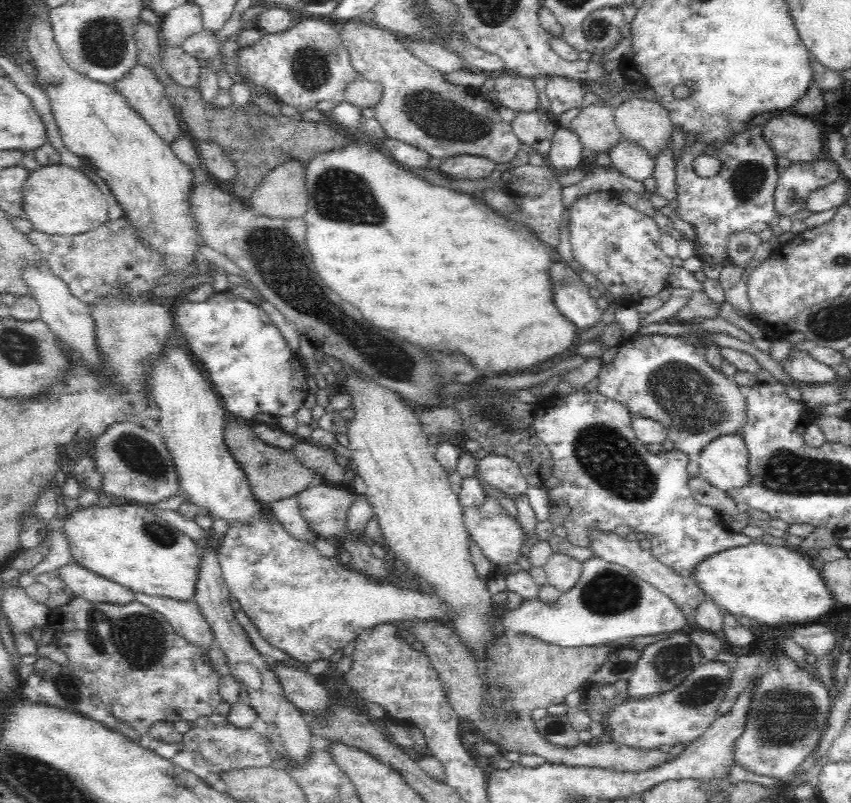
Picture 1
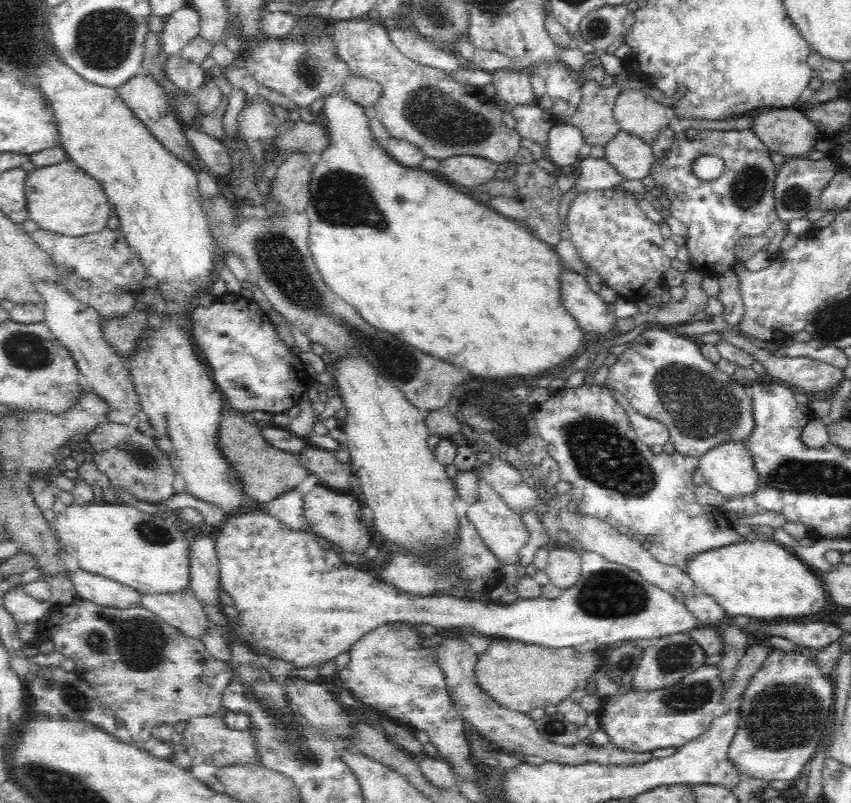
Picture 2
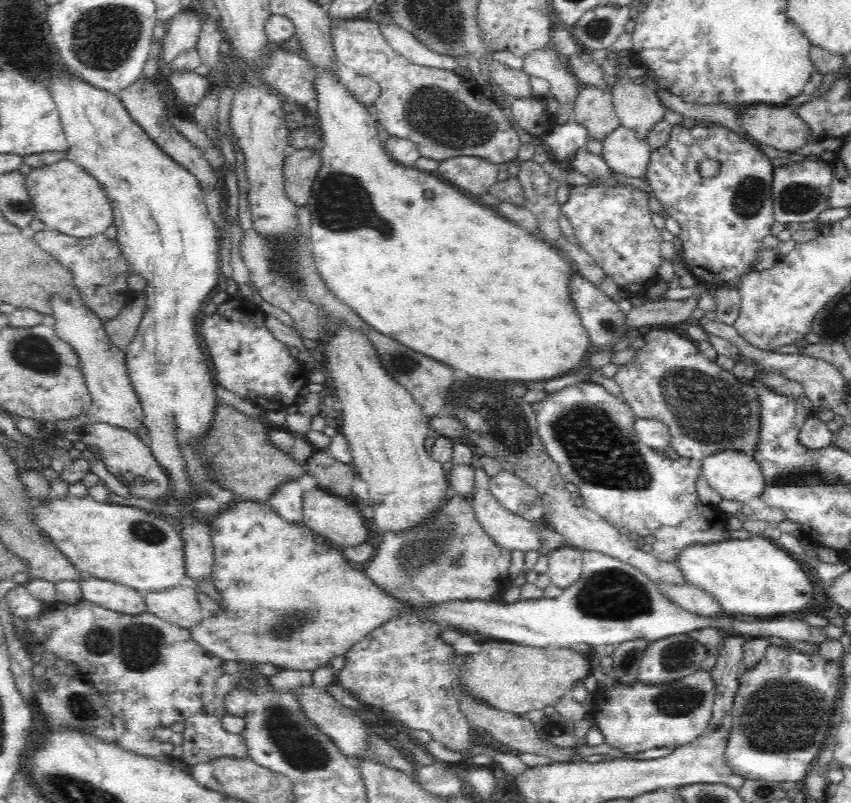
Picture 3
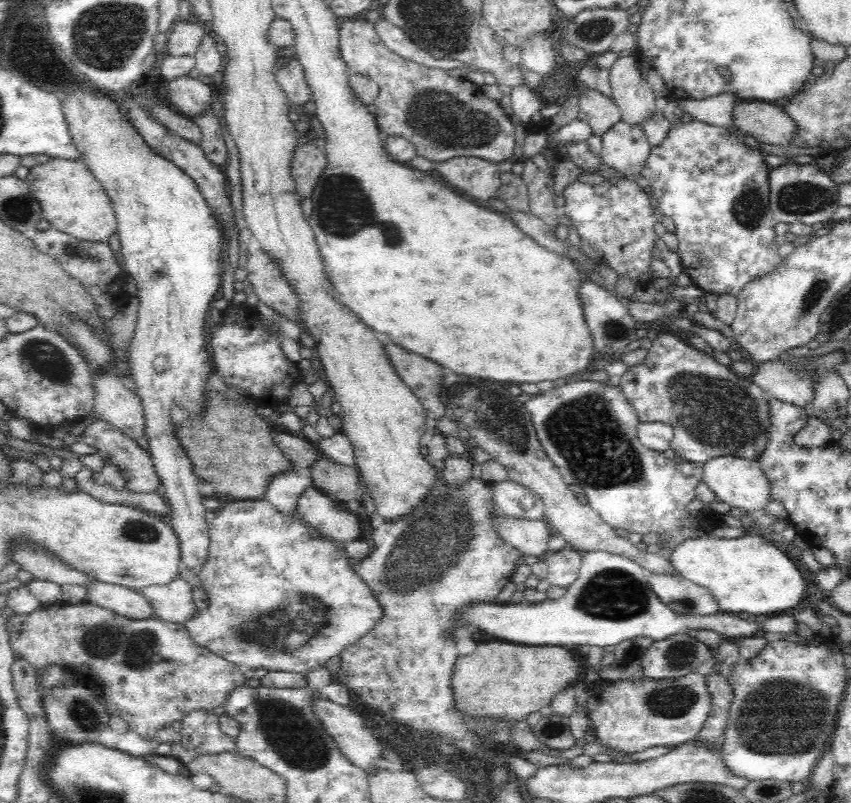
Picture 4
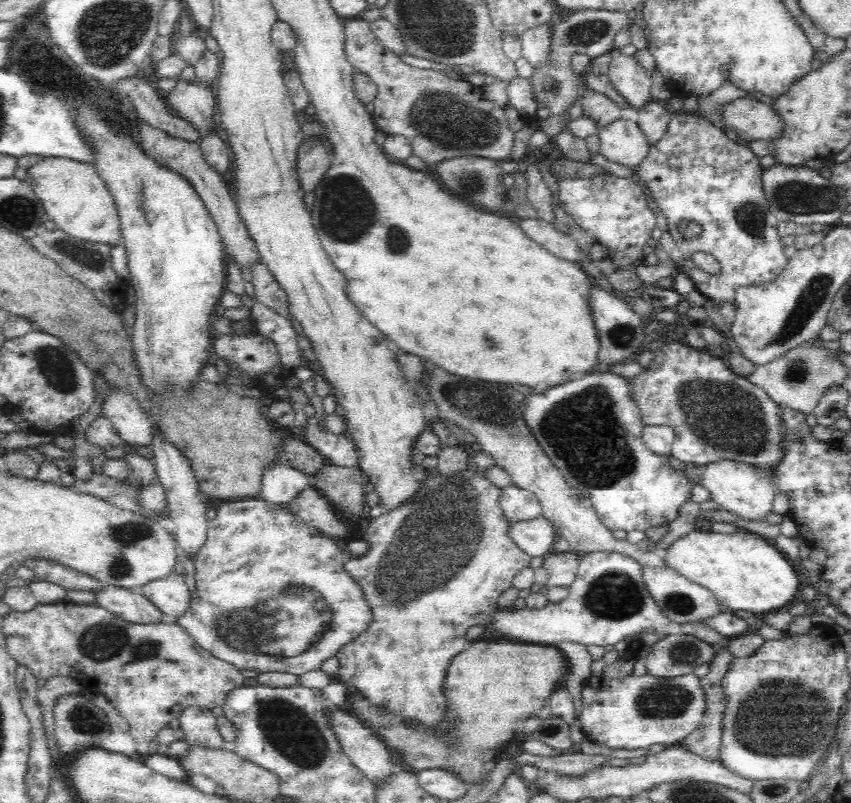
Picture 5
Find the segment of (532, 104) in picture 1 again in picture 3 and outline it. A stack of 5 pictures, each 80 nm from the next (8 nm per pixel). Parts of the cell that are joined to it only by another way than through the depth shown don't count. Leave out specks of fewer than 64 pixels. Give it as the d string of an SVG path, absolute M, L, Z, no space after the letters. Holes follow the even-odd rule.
M492 63L490 65L492 85L500 86L505 96L514 99L525 99L532 96L529 75L523 70L509 69L506 65Z

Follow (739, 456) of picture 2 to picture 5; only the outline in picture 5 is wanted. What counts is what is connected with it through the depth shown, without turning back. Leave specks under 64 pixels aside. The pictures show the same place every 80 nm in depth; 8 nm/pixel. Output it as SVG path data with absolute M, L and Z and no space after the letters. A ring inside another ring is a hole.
M722 460L712 462L702 468L701 483L708 489L711 499L720 504L723 510L730 510L738 514L739 524L747 520L761 521L766 514L773 512L772 500L776 494L776 480L772 475L766 473L750 463Z

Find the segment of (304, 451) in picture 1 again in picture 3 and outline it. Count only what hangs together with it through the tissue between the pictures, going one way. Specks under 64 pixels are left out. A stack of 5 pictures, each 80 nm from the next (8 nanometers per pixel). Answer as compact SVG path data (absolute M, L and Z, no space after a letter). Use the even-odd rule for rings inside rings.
M328 451L312 452L304 470L316 479L317 488L322 488L338 497L353 497L352 481L357 476L351 464L343 464Z

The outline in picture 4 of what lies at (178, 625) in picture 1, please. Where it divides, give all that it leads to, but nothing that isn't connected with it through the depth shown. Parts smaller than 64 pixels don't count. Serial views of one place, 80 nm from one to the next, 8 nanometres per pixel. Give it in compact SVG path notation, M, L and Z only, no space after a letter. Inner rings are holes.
M182 576L162 586L146 587L140 592L150 603L153 615L160 620L185 626L198 614L192 599L192 586Z

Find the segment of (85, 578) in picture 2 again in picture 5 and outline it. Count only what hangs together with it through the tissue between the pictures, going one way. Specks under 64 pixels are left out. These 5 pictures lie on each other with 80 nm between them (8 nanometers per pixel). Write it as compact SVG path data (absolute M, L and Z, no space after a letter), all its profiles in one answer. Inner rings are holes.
M104 585L94 590L94 599L101 608L128 622L162 622L163 615L139 590Z

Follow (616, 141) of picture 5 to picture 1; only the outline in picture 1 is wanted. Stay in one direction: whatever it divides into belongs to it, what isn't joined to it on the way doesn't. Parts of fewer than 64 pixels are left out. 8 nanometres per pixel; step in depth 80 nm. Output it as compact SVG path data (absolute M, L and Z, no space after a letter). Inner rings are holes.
M620 139L620 142L617 142L608 153L612 164L622 176L640 182L653 176L655 162L644 148L626 139Z

